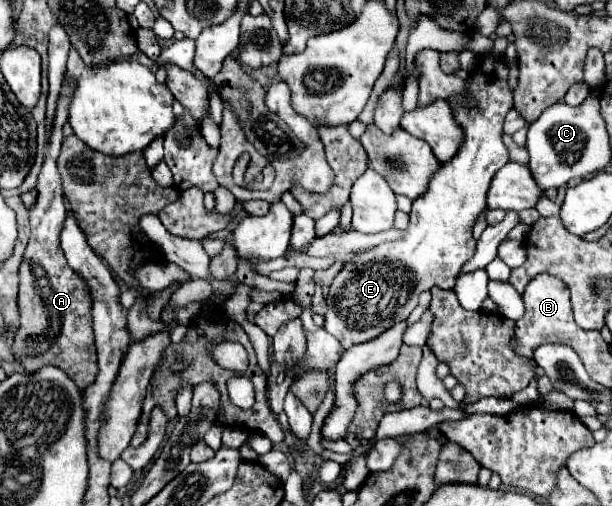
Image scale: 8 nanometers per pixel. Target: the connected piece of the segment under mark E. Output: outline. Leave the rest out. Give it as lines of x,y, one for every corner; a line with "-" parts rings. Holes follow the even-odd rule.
482,58
474,78
470,76
468,80
468,92
478,102
478,108
466,110
458,106
458,102
450,104
454,118
464,128
466,140
458,154
432,176
428,190
412,204
410,224
404,236
352,256
352,262
346,262
348,266
334,278
326,298
328,312
324,328
344,350
376,338
394,318
406,320
418,306
420,292
432,286
452,290
462,264
474,256
476,240
472,236
472,226
486,208
486,192
492,176
508,162
508,150
500,138
504,118
512,108
512,92
506,78
508,66
504,60
-
442,232
450,236
440,236

